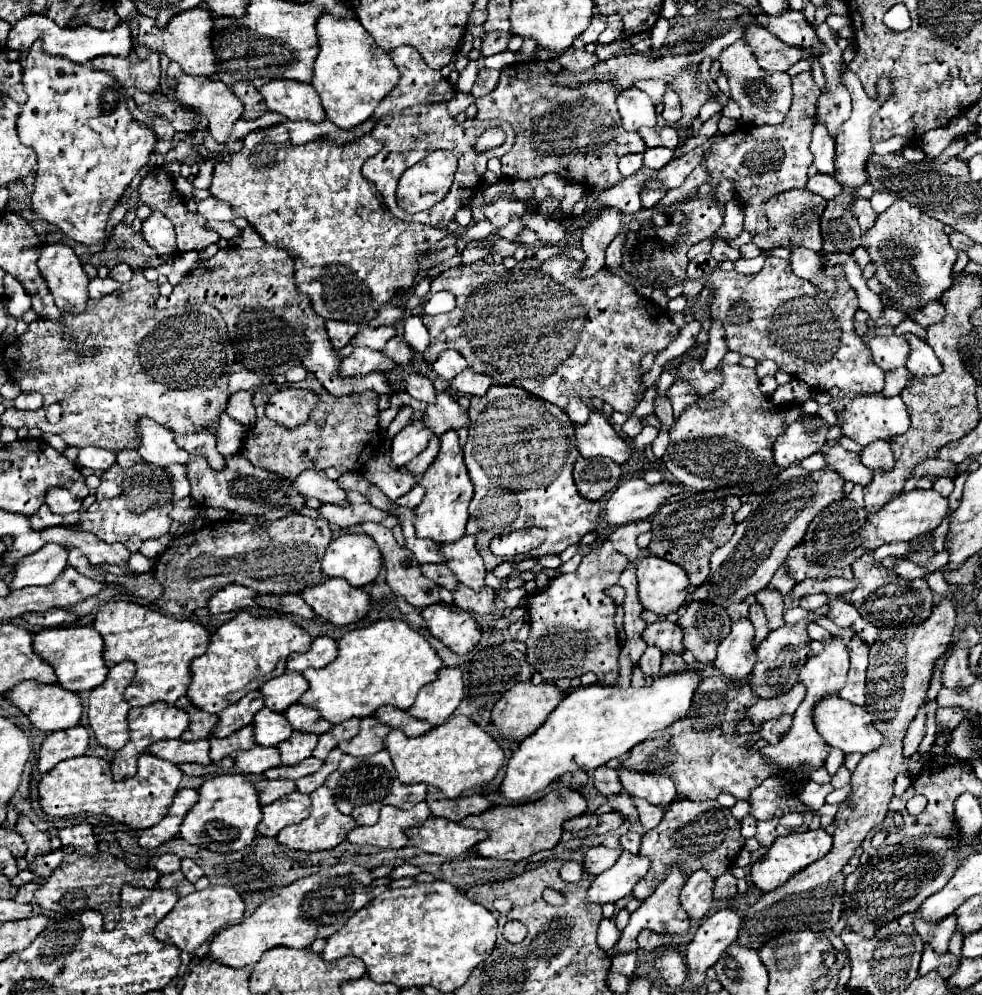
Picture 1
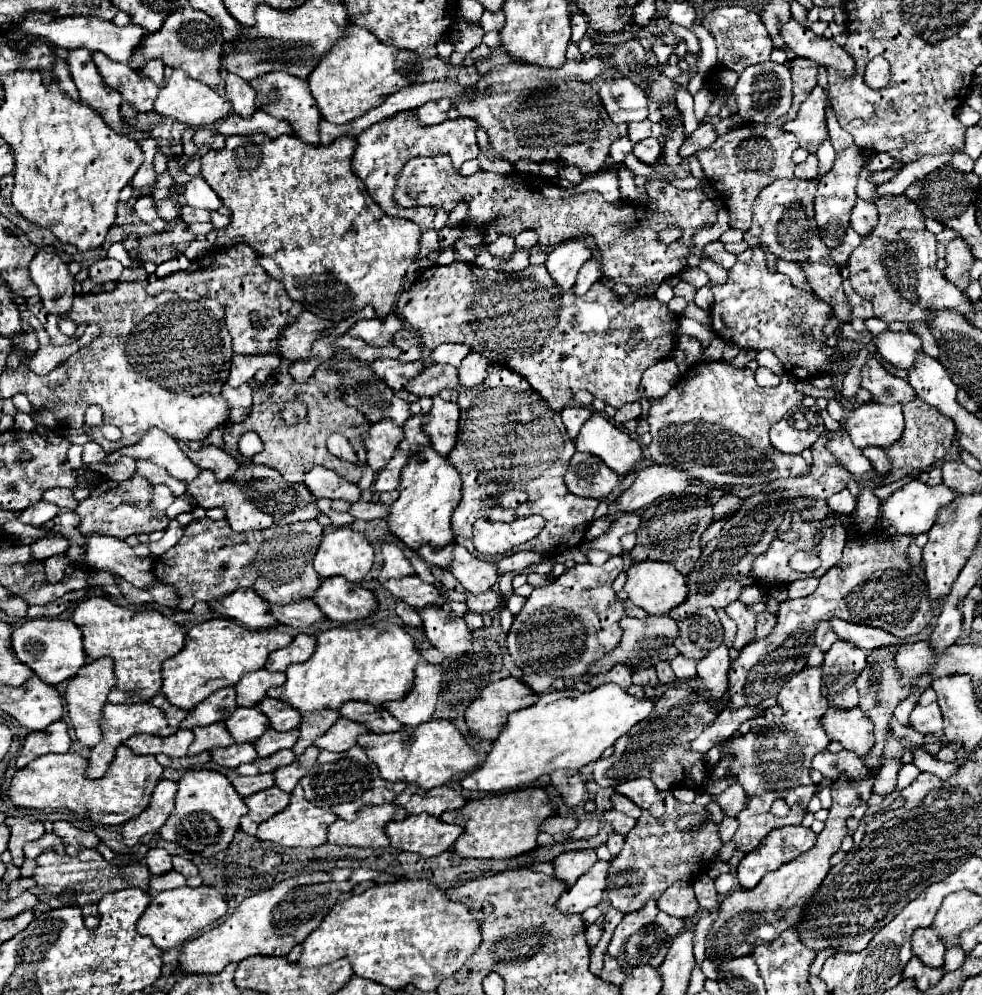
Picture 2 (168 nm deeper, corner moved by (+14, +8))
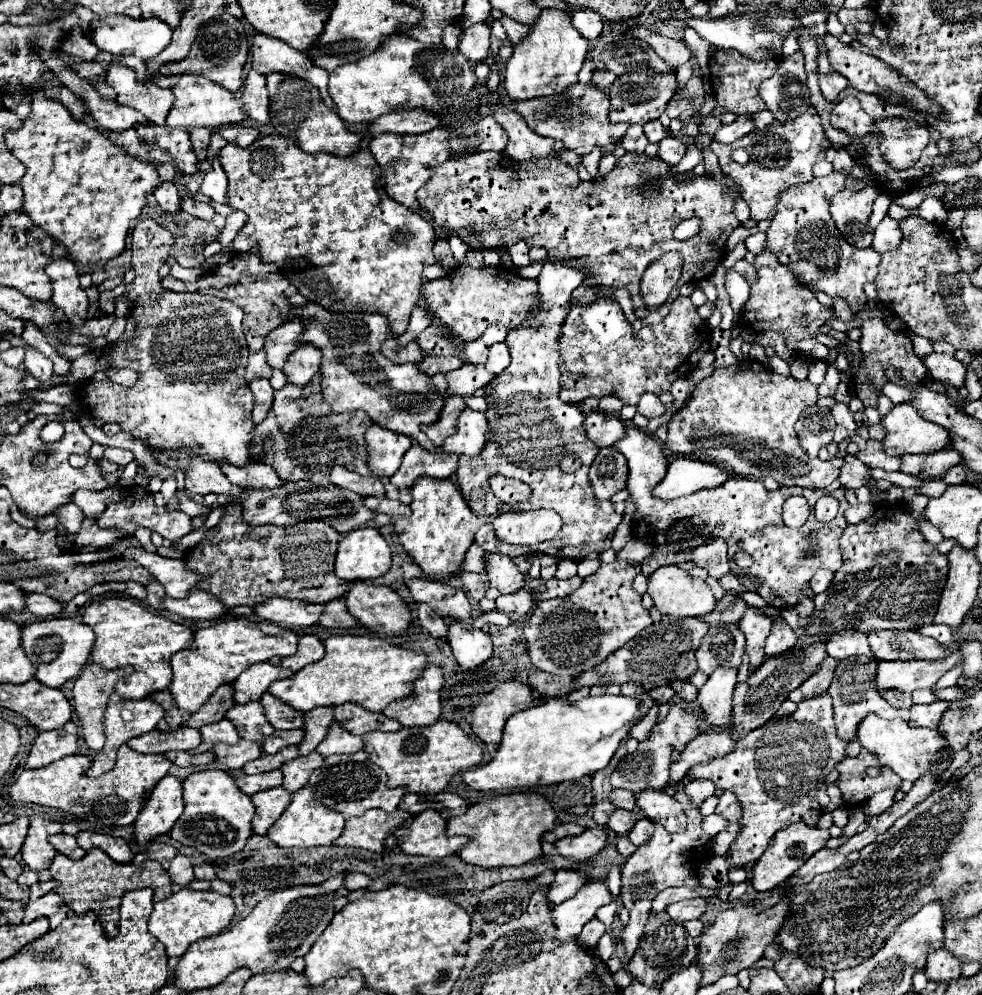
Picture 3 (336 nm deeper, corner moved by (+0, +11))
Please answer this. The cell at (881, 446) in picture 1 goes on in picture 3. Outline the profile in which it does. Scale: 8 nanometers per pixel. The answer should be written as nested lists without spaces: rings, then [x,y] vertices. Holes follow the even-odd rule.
[[[944,449],[928,455],[908,455],[902,457],[900,471],[916,477],[942,477],[946,469],[960,463],[960,453],[956,449]]]

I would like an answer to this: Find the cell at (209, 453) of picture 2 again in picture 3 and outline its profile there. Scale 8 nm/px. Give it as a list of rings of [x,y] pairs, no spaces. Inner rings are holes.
[[[226,461],[220,463],[220,469],[224,471],[224,475],[240,487],[248,487],[248,489],[274,489],[278,485],[282,485],[282,479],[276,475],[276,471],[266,465],[266,463],[258,463],[258,461],[250,461],[248,465],[236,467],[236,465],[228,465]]]

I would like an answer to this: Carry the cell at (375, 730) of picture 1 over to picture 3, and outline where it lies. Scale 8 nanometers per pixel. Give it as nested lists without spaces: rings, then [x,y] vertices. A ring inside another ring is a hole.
[[[334,721],[334,723],[330,725],[330,731],[328,731],[326,739],[316,747],[316,751],[318,751],[322,757],[334,755],[334,753],[348,753],[348,755],[350,755],[350,753],[356,753],[356,751],[364,749],[362,745],[364,745],[362,737],[348,733],[340,723]]]

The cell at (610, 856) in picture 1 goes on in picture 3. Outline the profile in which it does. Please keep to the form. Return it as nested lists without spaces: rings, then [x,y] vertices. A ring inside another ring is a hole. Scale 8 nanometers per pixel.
[[[558,869],[556,871],[556,879],[550,885],[548,899],[552,901],[552,905],[558,905],[558,903],[570,899],[586,881],[588,879],[586,879],[586,875],[582,871],[576,871],[576,869]]]

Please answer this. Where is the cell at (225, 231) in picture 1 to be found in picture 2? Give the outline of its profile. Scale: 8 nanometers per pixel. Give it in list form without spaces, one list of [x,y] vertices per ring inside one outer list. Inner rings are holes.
[[[182,206],[180,208],[180,218],[188,224],[192,222],[210,222],[210,212],[208,210],[196,210],[190,206]]]

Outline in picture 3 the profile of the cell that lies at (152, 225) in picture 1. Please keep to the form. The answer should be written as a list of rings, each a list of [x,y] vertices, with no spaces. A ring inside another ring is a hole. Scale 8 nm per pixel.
[[[170,181],[160,183],[160,185],[156,187],[156,191],[154,191],[154,197],[156,197],[158,205],[160,205],[166,213],[170,213],[170,215],[174,215],[174,213],[180,209],[178,189],[176,189],[176,185],[170,183]]]

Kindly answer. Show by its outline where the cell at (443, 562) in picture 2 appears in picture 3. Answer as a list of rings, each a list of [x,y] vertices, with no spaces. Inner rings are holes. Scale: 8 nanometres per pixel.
[[[472,543],[468,553],[466,553],[466,557],[464,557],[464,561],[462,561],[462,567],[466,571],[484,571],[484,563],[482,563],[482,555],[484,553],[486,551],[482,551],[476,543]]]

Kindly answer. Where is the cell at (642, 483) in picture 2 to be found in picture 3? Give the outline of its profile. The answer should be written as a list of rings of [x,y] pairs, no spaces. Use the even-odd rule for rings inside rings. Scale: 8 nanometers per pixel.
[[[678,457],[678,459],[670,461],[664,479],[654,487],[652,495],[658,499],[672,501],[672,499],[692,495],[694,491],[700,491],[704,487],[706,489],[718,487],[728,477],[730,477],[730,473],[726,469],[720,469],[710,463]]]

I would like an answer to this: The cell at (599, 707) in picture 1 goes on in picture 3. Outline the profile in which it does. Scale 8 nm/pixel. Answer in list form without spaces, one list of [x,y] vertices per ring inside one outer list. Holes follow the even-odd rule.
[[[626,695],[584,697],[576,703],[570,703],[566,697],[554,697],[544,705],[530,707],[512,715],[506,721],[504,737],[496,757],[486,765],[466,771],[462,779],[466,785],[478,791],[516,791],[516,789],[530,789],[536,785],[576,781],[582,775],[592,775],[608,765],[622,739],[630,735],[630,729],[638,723],[638,711],[640,711],[640,701],[636,697],[626,697]]]

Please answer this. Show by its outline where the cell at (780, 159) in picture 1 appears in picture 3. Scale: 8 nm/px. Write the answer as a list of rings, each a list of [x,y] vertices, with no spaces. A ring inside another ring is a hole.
[[[812,105],[798,119],[792,119],[788,123],[774,121],[764,131],[754,129],[752,133],[744,135],[742,139],[734,141],[732,145],[720,145],[720,143],[712,141],[712,149],[720,159],[720,167],[722,167],[724,175],[728,175],[730,179],[734,179],[738,183],[740,195],[748,203],[754,221],[774,217],[776,197],[778,197],[780,191],[784,191],[786,187],[796,185],[796,183],[812,181],[814,179],[812,167],[820,159],[824,159],[824,153],[826,153],[828,147],[830,147],[830,141],[824,135],[822,125],[820,125],[820,117],[818,117],[818,113]],[[736,147],[742,147],[750,155],[750,161],[746,165],[734,163],[730,159],[730,151],[736,149]]]

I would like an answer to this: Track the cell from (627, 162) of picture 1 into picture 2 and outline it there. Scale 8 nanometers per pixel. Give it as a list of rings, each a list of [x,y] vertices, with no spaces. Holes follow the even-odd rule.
[[[622,136],[622,138],[618,138],[612,146],[610,146],[610,158],[616,162],[616,164],[620,164],[622,160],[624,160],[624,156],[628,154],[628,152],[632,152],[632,140],[630,138],[626,138],[626,136]]]

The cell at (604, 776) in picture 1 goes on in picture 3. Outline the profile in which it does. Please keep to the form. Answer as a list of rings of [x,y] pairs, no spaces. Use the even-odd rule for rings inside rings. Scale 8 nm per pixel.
[[[616,809],[614,813],[610,813],[608,817],[608,827],[616,833],[616,835],[626,835],[630,831],[630,827],[634,827],[634,823],[640,819],[640,815],[634,815],[630,811],[624,809]]]

